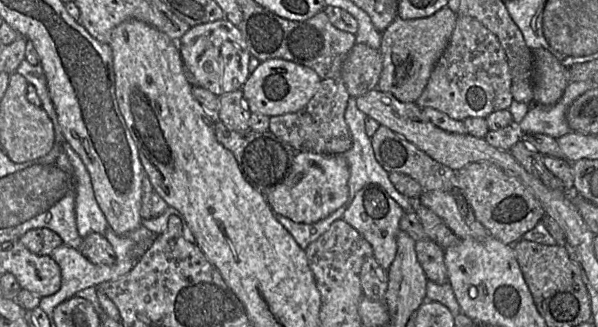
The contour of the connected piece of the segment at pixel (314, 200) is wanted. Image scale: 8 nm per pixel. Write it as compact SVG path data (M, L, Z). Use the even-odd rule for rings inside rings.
M297 152L288 176L266 195L266 200L275 214L296 223L316 223L345 204L349 176L349 165L343 155Z

